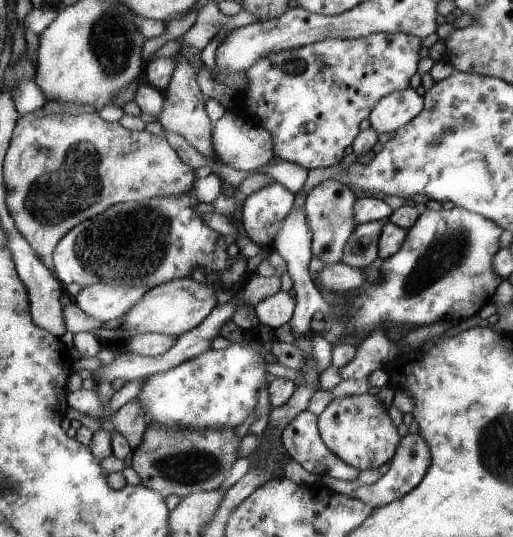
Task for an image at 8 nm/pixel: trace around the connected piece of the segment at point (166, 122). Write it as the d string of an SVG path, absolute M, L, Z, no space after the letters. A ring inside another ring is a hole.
M177 52L172 59L174 60L174 68L172 77L169 80L168 87L163 91L165 101L164 109L157 117L158 122L165 131L177 133L194 147L203 157L216 161L213 155L212 141L210 138L212 132L212 123L209 121L204 110L203 95L195 82L195 69L187 59Z

